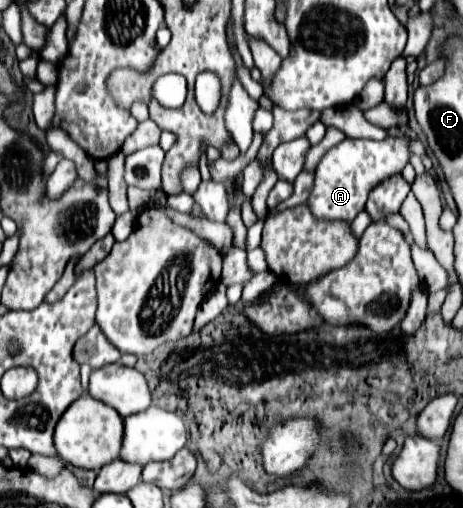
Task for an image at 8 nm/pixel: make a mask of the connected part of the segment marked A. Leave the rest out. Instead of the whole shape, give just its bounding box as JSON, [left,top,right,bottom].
[308,136,426,222]

